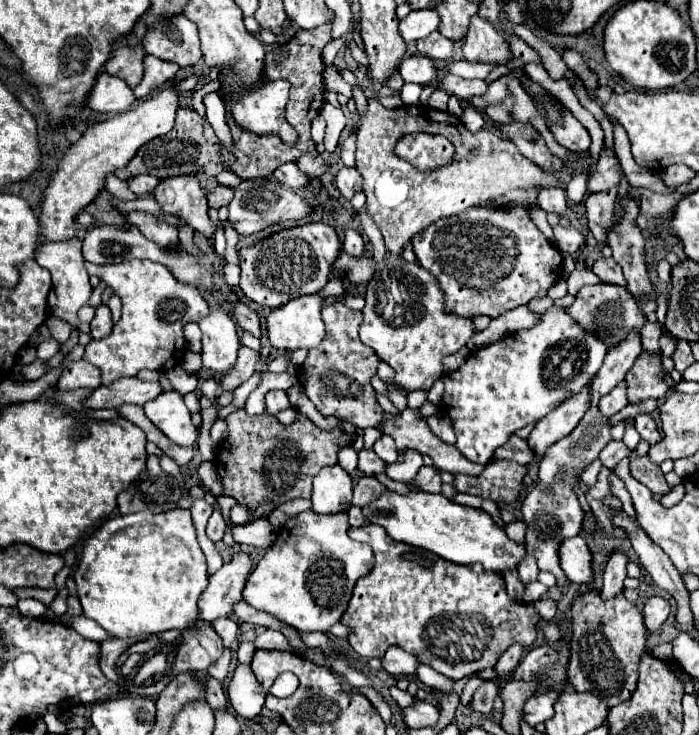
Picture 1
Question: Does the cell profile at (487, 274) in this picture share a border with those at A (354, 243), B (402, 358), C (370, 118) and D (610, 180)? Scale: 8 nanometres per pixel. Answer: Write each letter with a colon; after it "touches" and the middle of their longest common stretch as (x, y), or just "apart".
A: apart
B: touches (442, 292)
C: touches (465, 210)
D: apart

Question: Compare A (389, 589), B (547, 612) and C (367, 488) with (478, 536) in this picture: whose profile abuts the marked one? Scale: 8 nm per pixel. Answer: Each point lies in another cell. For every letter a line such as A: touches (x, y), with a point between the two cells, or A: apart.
A: touches (431, 551)
B: apart
C: touches (376, 498)

